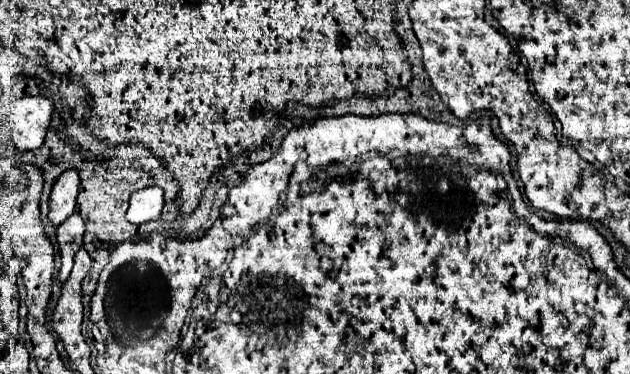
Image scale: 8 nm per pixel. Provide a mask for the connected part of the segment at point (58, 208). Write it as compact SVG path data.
M68 169L56 179L56 183L52 187L52 193L50 193L50 201L48 201L48 205L50 205L48 219L56 227L76 211L78 187L80 187L80 179L78 179L76 169Z

